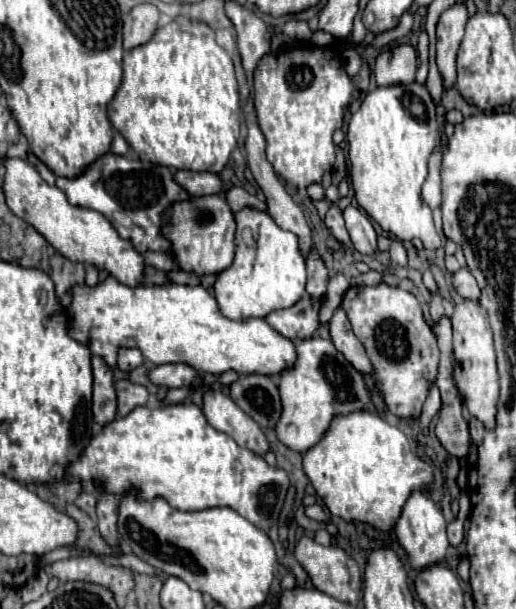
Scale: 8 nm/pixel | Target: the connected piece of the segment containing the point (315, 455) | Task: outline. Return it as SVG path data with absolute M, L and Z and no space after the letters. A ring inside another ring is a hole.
M368 411L336 417L334 425L326 431L326 437L304 455L304 473L332 515L342 517L344 521L366 523L376 531L392 531L412 491L428 493L434 483L432 467L416 455L406 435L398 427L386 423L380 415Z

